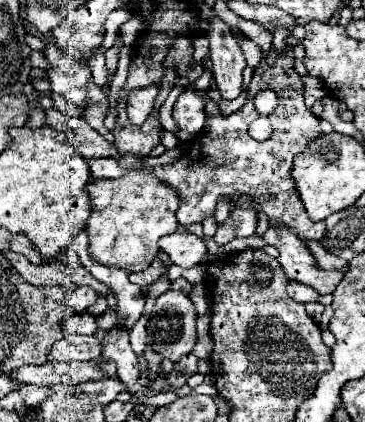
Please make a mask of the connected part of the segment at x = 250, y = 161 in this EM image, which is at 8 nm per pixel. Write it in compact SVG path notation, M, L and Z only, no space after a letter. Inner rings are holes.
M286 42L284 50L276 50L276 48L262 50L262 60L254 68L254 74L248 86L248 100L244 104L244 110L238 110L230 116L224 116L220 112L220 106L216 104L216 100L208 96L208 92L196 90L196 94L200 94L206 102L204 130L190 144L186 144L186 152L180 158L176 158L174 162L156 166L152 170L156 178L160 178L162 182L168 182L180 194L180 208L176 216L184 228L190 228L192 224L202 224L206 218L214 216L218 198L230 198L232 202L234 196L238 194L252 196L252 188L256 188L260 210L268 216L270 226L274 224L286 226L294 234L298 234L300 240L322 238L326 226L324 222L312 222L308 218L292 178L294 158L302 150L308 150L308 146L320 136L318 132L312 130L318 118L304 104L304 82L300 80L300 74L294 70L294 60L296 60L294 44L290 42ZM262 88L276 90L280 104L268 116L268 120L272 122L272 136L264 142L258 142L250 138L248 126L258 118L252 98Z

